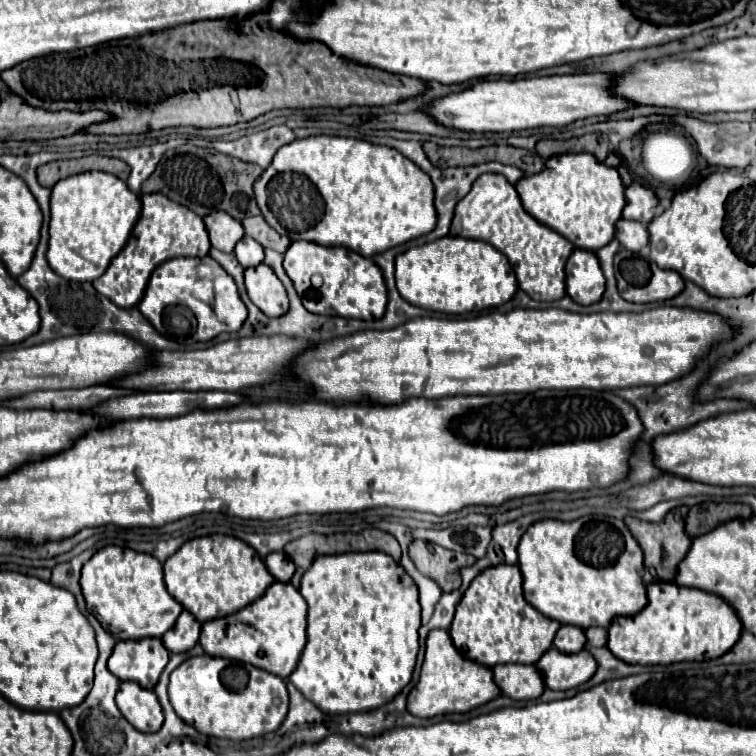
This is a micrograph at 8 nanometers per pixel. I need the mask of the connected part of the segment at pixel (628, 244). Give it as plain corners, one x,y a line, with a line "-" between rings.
620,218
620,220
616,222
616,238
620,240
620,244
622,244
626,250
638,252
644,244
648,244
648,230
642,228
640,222

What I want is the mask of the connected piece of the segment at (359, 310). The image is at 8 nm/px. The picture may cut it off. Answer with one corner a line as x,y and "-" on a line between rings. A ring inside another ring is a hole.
292,242
284,254
284,270
292,280
304,308
312,314
378,320
386,308
386,286
380,268
342,246
320,246
316,242
-
312,276
322,276
322,286
312,286

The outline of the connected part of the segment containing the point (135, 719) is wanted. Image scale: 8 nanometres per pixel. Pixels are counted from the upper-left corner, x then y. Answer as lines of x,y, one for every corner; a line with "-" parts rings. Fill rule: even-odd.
120,682
116,704
124,718
140,732
156,732
164,722
156,694
134,682

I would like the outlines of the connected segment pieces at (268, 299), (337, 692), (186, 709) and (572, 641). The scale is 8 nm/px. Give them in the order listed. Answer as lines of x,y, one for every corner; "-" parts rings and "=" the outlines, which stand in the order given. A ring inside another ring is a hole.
258,264
244,270
246,290
250,300
266,314
280,316
288,310
288,296
282,282
276,278
272,268
266,264
=
384,552
318,556
304,572
300,594
308,602
308,644
288,680
322,712
348,714
374,710
392,700
412,678
418,654
420,602
412,576
=
192,656
186,662
182,662
170,674
168,696
174,706
174,712
186,724
192,724
202,734
216,738
224,736
230,740
248,740
254,736
274,732
282,724
288,712
288,690
286,690
286,682
280,676
260,670
252,664
232,664
230,660
214,658
214,656
=
560,626
560,630
556,632
556,638
554,638
554,646
564,654
580,652
586,646
584,630
574,628
574,626

